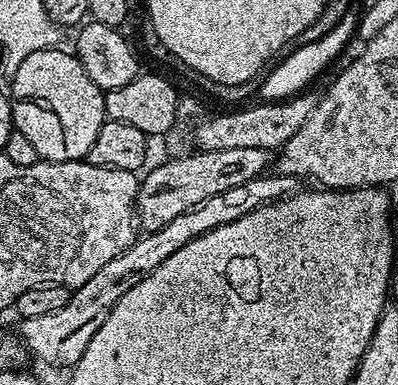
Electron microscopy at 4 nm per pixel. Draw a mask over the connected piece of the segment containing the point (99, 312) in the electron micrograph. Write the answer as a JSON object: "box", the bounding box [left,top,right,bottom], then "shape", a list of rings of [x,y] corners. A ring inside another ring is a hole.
{"box":[20,174,296,369],"shape":[[[263,174],[252,182],[244,182],[244,186],[232,186],[232,190],[224,190],[224,194],[212,194],[212,198],[204,198],[200,206],[184,210],[184,214],[172,218],[168,226],[160,226],[160,230],[139,235],[132,246],[124,250],[124,254],[116,254],[116,258],[112,258],[112,262],[107,262],[105,266],[100,266],[100,270],[96,270],[96,274],[92,274],[92,278],[88,278],[84,286],[73,289],[68,302],[64,302],[60,310],[52,310],[52,314],[40,314],[40,318],[21,321],[20,339],[25,344],[27,353],[33,359],[35,356],[36,359],[43,360],[46,364],[55,364],[58,368],[69,369],[77,364],[88,342],[92,342],[96,330],[100,330],[108,314],[112,314],[116,302],[120,302],[120,298],[124,298],[124,294],[128,294],[128,290],[132,290],[132,286],[136,286],[141,277],[156,270],[156,266],[160,266],[164,258],[176,254],[176,250],[192,242],[192,238],[208,230],[216,230],[216,226],[236,222],[236,218],[248,214],[261,204],[291,195],[296,188],[294,184],[296,180],[293,176]]]}

